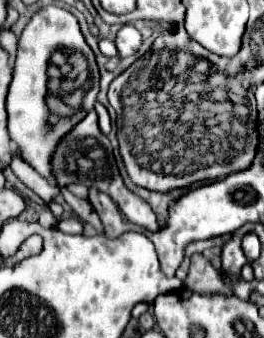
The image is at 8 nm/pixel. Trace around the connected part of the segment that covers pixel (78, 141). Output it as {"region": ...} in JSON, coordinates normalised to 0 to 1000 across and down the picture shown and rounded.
{"region":[[[360,328],[330,334],[314,346],[314,358],[299,358],[284,370],[284,382],[269,382],[269,393],[254,393],[239,405],[239,417],[223,417],[223,429],[208,435],[208,453],[193,459],[193,518],[201,518],[201,536],[223,553],[254,553],[269,541],[307,541],[322,553],[367,553],[375,565],[405,571],[451,607],[458,630],[473,630],[473,642],[496,660],[534,666],[534,672],[549,672],[564,683],[602,678],[595,642],[587,642],[580,618],[564,612],[564,601],[542,595],[534,583],[519,583],[466,541],[466,524],[458,524],[458,512],[443,500],[443,482],[436,482],[436,464],[428,464],[428,429],[405,411],[405,399],[383,393],[383,382],[367,370]]]}

